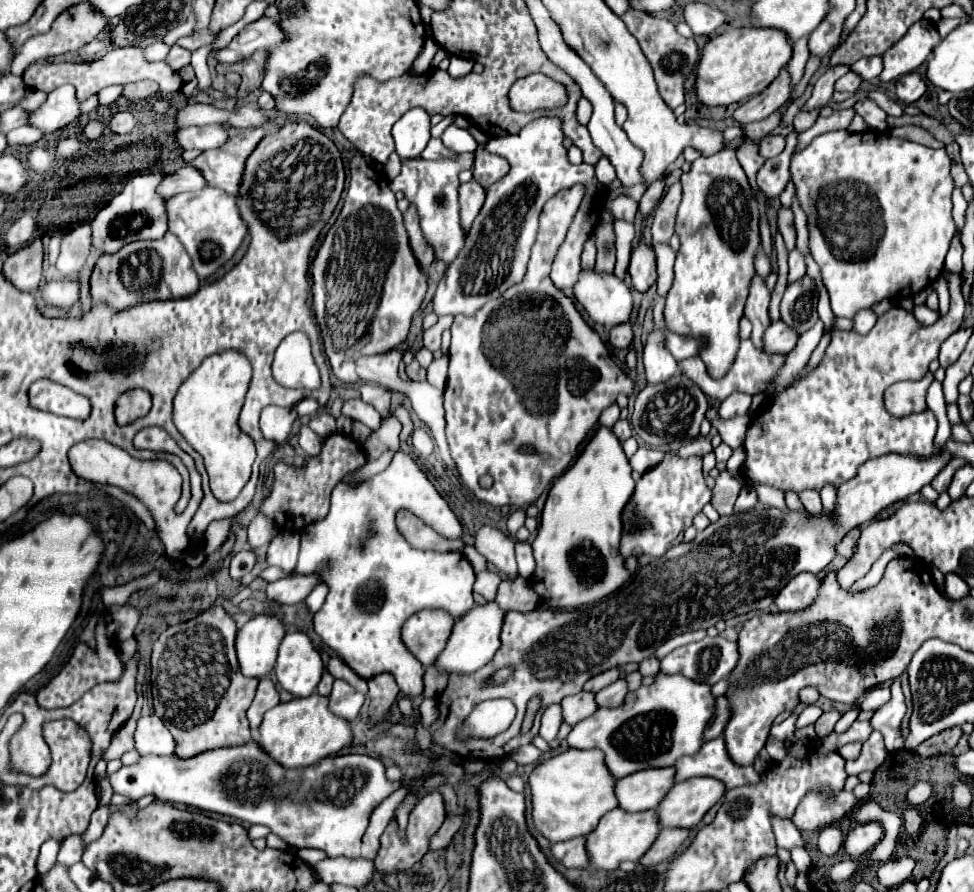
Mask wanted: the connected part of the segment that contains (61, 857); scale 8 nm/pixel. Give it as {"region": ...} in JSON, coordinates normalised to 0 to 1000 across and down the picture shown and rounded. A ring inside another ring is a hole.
{"region":[[[70,937],[66,944],[64,944],[64,951],[60,955],[60,966],[68,969],[68,971],[74,971],[78,966],[84,964],[84,957],[86,957],[86,944],[84,944],[84,937]]]}

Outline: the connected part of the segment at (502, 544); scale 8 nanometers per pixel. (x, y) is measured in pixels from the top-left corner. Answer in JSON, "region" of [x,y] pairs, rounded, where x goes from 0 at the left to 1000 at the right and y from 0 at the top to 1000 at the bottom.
{"region":[[[497,590],[491,594],[489,599],[489,617],[517,646],[522,648],[530,648],[532,646],[532,635],[530,635],[530,626],[528,626],[528,605],[505,592],[505,590]]]}

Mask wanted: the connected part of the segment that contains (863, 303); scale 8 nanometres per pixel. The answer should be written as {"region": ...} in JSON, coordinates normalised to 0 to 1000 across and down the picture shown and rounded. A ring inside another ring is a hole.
{"region":[[[897,146],[846,148],[825,168],[813,173],[811,195],[821,233],[830,242],[832,283],[842,298],[858,354],[877,357],[881,348],[903,336],[938,332],[965,309],[975,269],[982,262],[975,226],[979,204],[969,166],[959,168]]]}

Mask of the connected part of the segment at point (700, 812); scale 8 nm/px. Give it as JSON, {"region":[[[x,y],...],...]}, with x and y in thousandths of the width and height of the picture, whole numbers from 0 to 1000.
{"region":[[[708,872],[694,877],[674,904],[680,928],[713,928],[721,915],[743,892],[743,881],[735,872]]]}

